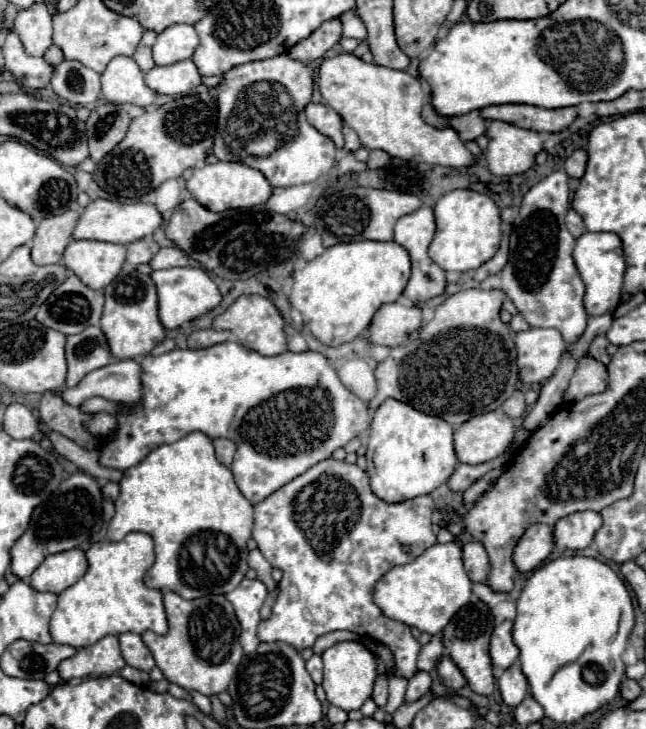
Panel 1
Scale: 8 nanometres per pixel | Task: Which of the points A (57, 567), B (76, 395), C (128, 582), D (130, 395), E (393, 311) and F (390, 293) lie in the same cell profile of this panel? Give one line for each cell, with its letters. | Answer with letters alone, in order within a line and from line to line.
A
B D
C
E
F

